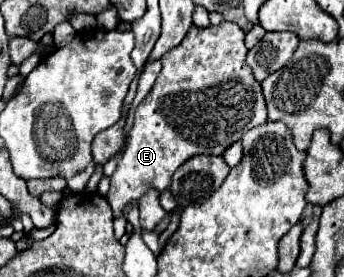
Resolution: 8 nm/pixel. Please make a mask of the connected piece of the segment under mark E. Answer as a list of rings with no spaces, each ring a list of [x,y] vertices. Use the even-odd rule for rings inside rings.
[[[223,21],[221,25],[211,25],[205,29],[191,25],[185,39],[161,57],[163,69],[157,75],[149,95],[137,107],[135,125],[129,133],[125,153],[117,165],[117,171],[111,175],[111,189],[107,193],[107,201],[115,217],[121,217],[123,207],[129,201],[139,199],[143,191],[147,191],[145,187],[155,187],[159,191],[165,191],[177,167],[187,159],[191,159],[193,155],[201,153],[223,155],[223,151],[235,141],[239,141],[245,131],[267,121],[261,83],[253,77],[251,67],[245,61],[247,47],[243,39],[245,39],[243,31],[239,29],[239,25],[231,21]]]

